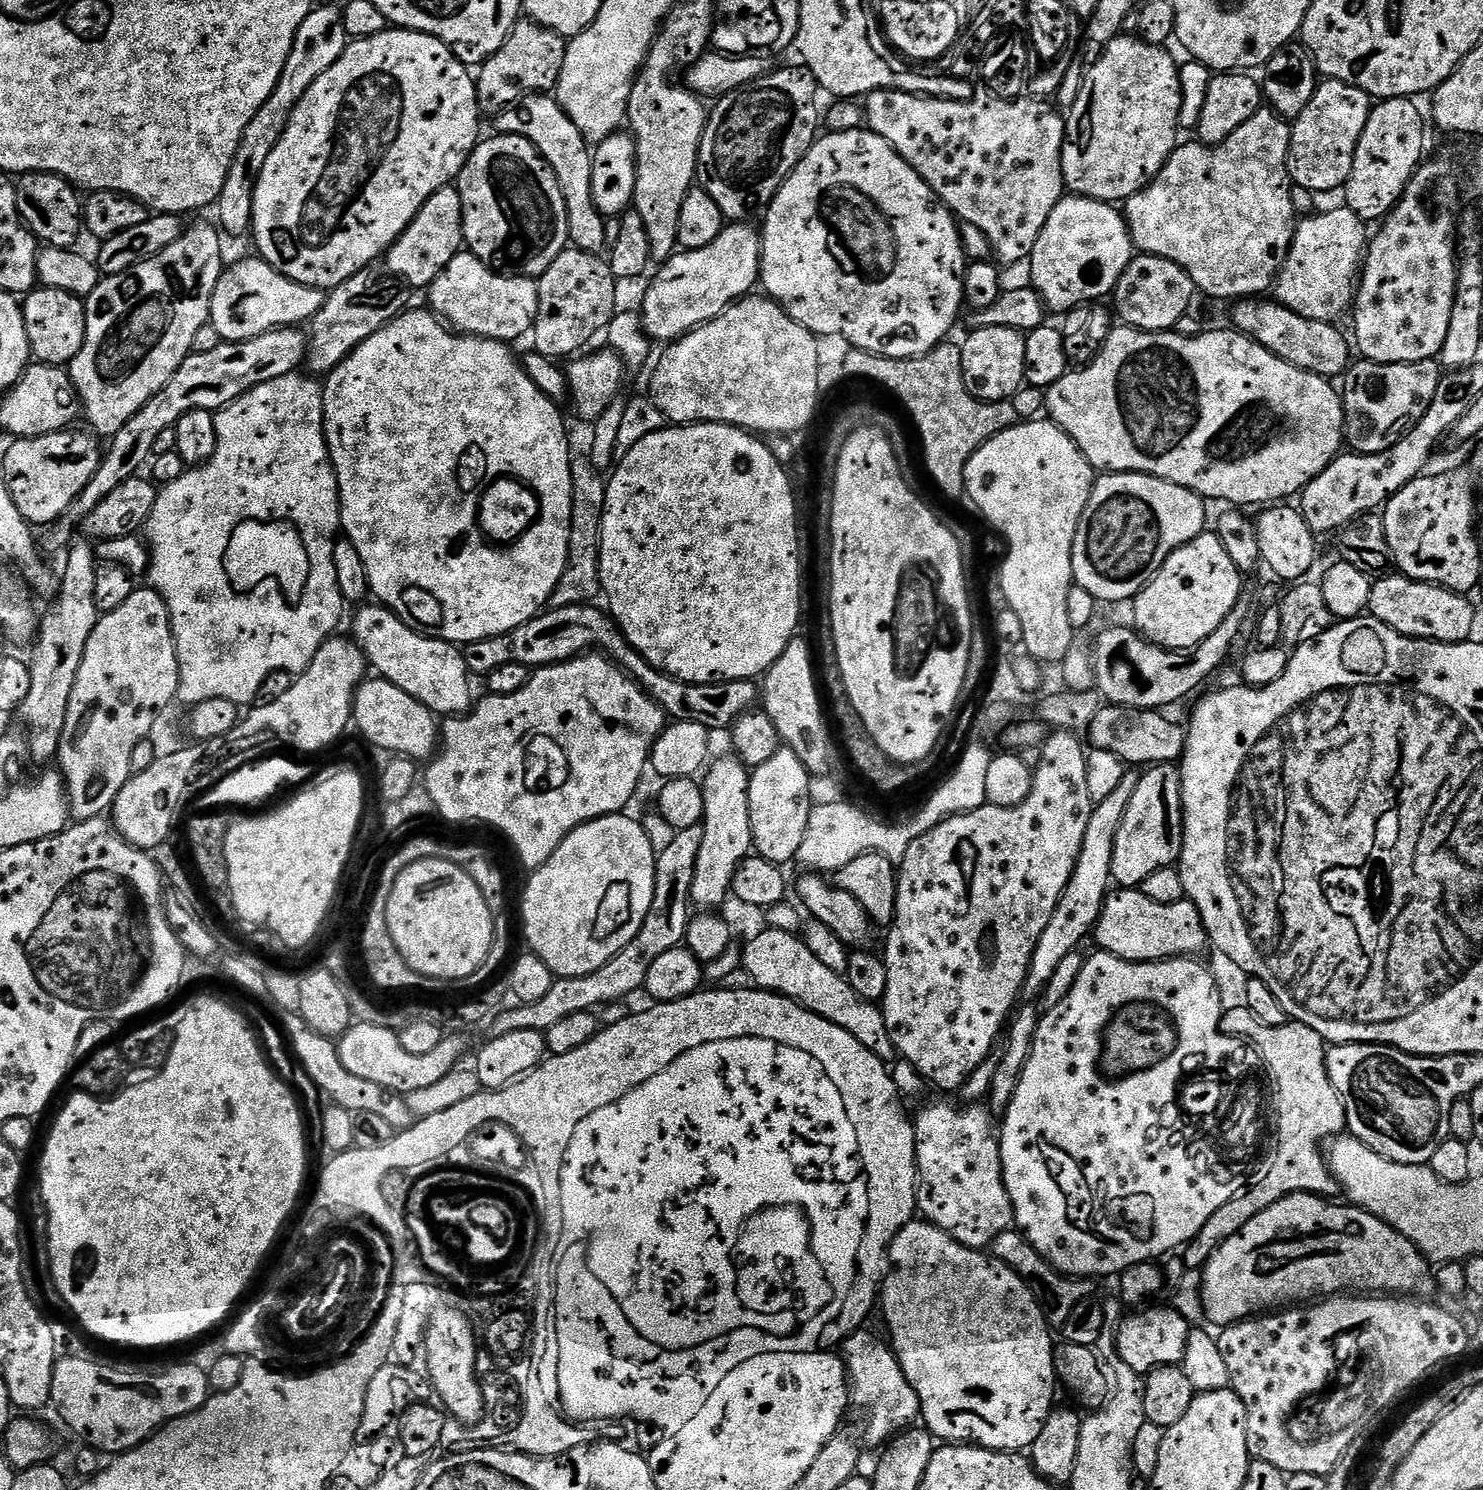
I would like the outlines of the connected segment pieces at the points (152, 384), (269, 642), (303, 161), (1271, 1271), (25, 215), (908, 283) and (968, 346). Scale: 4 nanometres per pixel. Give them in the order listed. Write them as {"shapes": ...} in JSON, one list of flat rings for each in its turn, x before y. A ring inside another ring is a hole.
{"shapes":[[[212,222,211,224,196,224,193,228,192,225,185,227,184,233,178,238,178,242,166,246,166,250,162,250,162,254,158,254,154,258,150,258,146,262,142,262,122,274,114,274,113,276,101,279,96,289,84,300,86,338,84,339,82,350,78,350,78,354,72,359,70,375,72,377,72,384,80,394,83,419,88,419,89,425,87,424,87,427,97,437,111,438,114,434,118,434,118,430,122,430,122,426,126,426,126,422,130,422,130,418,134,418,134,414,138,414,138,410,142,410,142,406,146,406,146,402,150,402,150,398,154,398,154,394,158,394,158,390,162,390,162,386,166,386,166,382,170,382,170,378,178,370,178,366,182,366,184,359,192,355,194,334,198,334,198,330,202,330,202,326,209,323,212,314,214,290,220,281,221,272,226,267,224,252,220,249,220,238,222,239,222,236,218,231,217,225]],[[293,374,262,382,262,386,254,386,248,392,243,392,233,404,219,409,215,413,218,446,214,454,205,464,189,467,174,482,163,485,157,493,154,510,148,519,146,543,150,549,150,559,146,580,155,592,162,594,170,610,172,633,176,639,176,653,180,663,178,700,187,706,210,702,210,698,226,698,226,702,251,705,251,700,259,694,267,676,275,672,299,674,312,665,312,659,324,641,335,633,332,631,339,626,340,615,346,609,346,602,338,590,338,574,334,570,334,546,341,531,340,491,324,437,324,386,311,375,300,375]],[[389,27,373,36,361,36,347,45,344,53,338,58,290,114,289,124,278,139,278,144,270,153,266,166,258,174,256,189,253,191,253,218,251,235,256,235,256,248,259,259,266,261,271,268,278,270,286,278,311,288,331,290,354,278,360,272,371,269,376,259,383,257,392,244,414,222,422,206,438,190,449,187,459,177,470,154,482,139,480,120,482,113,476,97,476,82,473,73,456,57,455,52,437,38,432,32,414,32,410,28]],[[1294,1192,1262,1210,1258,1218,1250,1218,1250,1222,1246,1222,1230,1242,1223,1244,1202,1269,1202,1299,1207,1323,1227,1326,1280,1305,1292,1306,1313,1298,1331,1298,1344,1293,1424,1298,1428,1291,1433,1291,1433,1269,1414,1242,1407,1240,1398,1229,1391,1228,1385,1220,1379,1220,1359,1206,1343,1208,1332,1203,1336,1202,1329,1202,1319,1194]],[[26,172,15,181,16,209,21,220,28,225,29,232,37,241,53,248,72,248,75,240,82,236,82,200,76,197,77,189,69,184,62,176,52,172]],[[863,127,852,128,849,132,828,132,821,135,813,144,807,154,802,158,802,162,798,162,798,166,786,178,786,182,778,190,778,194,772,199,772,203,768,205,763,213,762,221,764,220,764,228,762,227,762,235,760,238,760,278,759,283,764,284,763,291,767,293,771,299,775,300,790,318,794,318,794,322,798,322,806,330,815,332,817,337,825,338,824,336,841,336,845,341,845,345,861,348,863,352,873,352,876,356,885,356,891,360,913,360,915,356,924,356,930,350,934,350,938,345,945,343,949,339,948,336,952,332,952,327,956,324,956,319,960,316,960,311,965,311,966,305,964,302,964,273,966,271,966,257,964,246,960,236,961,225,958,223,955,216,937,200,932,193,932,187,919,176,914,169,907,164,905,160,898,154,898,150,894,150,894,146,890,146,890,142,886,142,886,138,882,138,874,131,865,130]],[[1012,327,973,329,961,345,964,385,982,401,1012,399,1025,385,1025,335]]]}

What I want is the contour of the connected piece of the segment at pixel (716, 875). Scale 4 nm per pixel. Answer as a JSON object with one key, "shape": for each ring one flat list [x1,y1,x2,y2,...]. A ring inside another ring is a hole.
{"shape":[[731,759,720,760,716,765,713,763,703,777,705,780,702,780,704,833,702,834,702,850,698,850,698,862,694,866,694,882,692,883,692,904,700,910,719,909,719,904,724,899,729,899,738,866,753,851,750,802,748,801,750,772,743,760]]}

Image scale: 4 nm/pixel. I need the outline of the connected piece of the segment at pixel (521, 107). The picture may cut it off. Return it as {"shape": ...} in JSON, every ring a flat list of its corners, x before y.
{"shape":[[551,95,528,96,519,104,495,117,495,131,506,136,521,136,534,144,540,157,549,164,558,178,562,198,566,202,566,222,571,247,580,252,603,253,606,248,605,216,594,206,592,197,592,152,584,135,570,122,562,106]]}

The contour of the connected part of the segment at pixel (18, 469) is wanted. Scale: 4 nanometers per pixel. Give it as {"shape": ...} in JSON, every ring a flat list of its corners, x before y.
{"shape":[[65,430,62,432,51,432,41,436,25,436,13,439,12,445,4,452,4,468,2,475,10,486,10,494,14,498,14,506,18,506,22,518,26,518,29,524,39,526,39,524,55,525,56,521,67,512,69,506,73,504,86,490,90,478,98,470,102,459,102,444,91,431,76,432,77,430]]}

